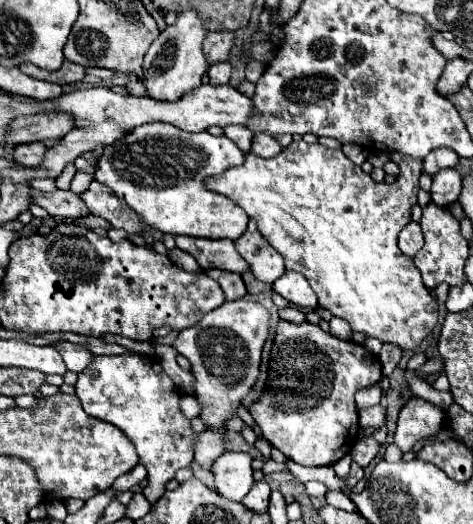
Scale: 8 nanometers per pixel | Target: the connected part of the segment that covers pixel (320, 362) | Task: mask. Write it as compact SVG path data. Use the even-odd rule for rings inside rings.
M280 321L276 329L276 339L272 347L272 365L268 373L268 385L258 403L250 405L250 415L258 423L262 437L276 449L280 449L290 461L306 467L332 465L342 459L358 441L358 409L354 403L354 393L358 389L370 387L382 379L380 359L370 353L364 345L342 341L318 325L308 321L294 325Z

